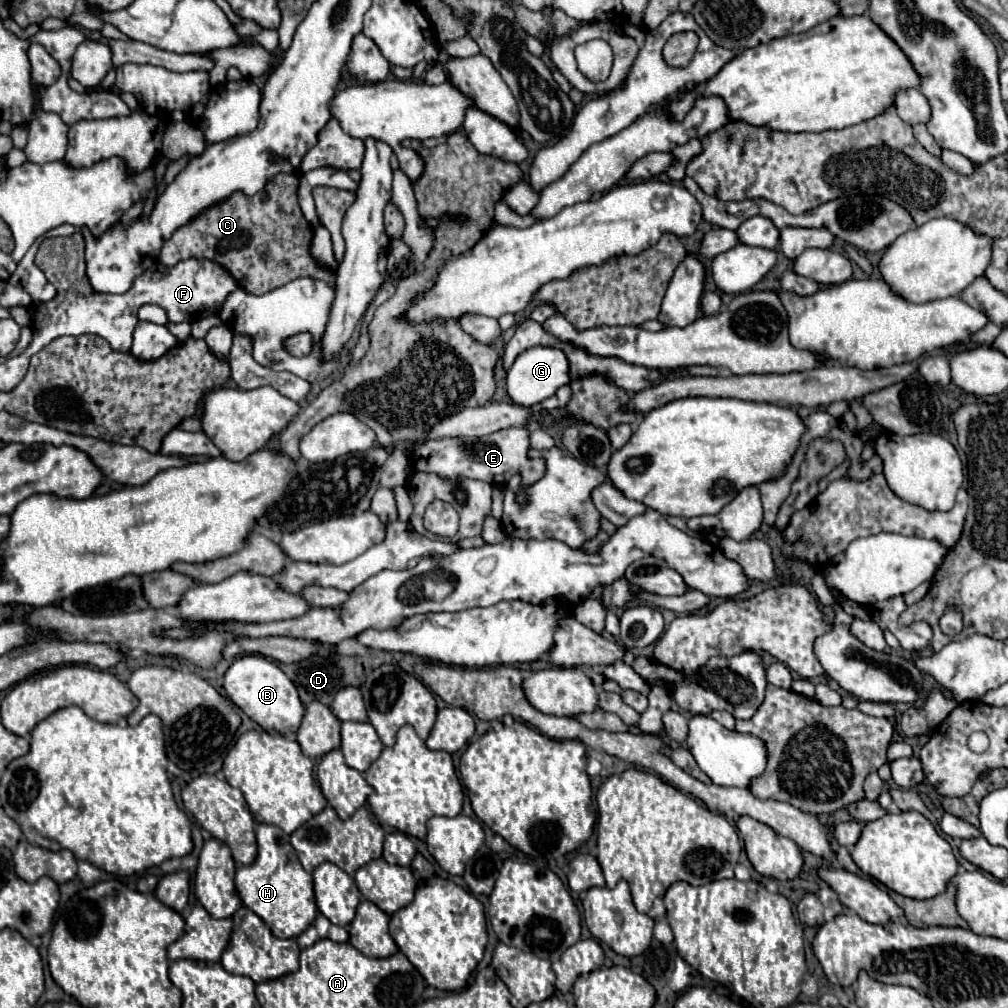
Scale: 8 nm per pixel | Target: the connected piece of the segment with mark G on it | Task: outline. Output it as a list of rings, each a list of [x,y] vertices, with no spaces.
[[[532,347],[530,351],[518,355],[512,369],[508,371],[506,383],[508,383],[508,395],[516,405],[534,407],[544,399],[552,397],[558,391],[558,387],[570,383],[566,355],[560,349],[552,349],[552,347]]]

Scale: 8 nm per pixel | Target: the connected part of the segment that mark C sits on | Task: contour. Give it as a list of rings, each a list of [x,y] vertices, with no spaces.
[[[278,173],[252,197],[236,191],[228,199],[210,205],[190,223],[176,229],[170,239],[164,239],[158,255],[160,263],[174,267],[176,263],[192,257],[210,259],[222,265],[234,277],[238,287],[254,295],[264,295],[266,291],[298,277],[312,277],[334,285],[334,271],[322,267],[310,255],[314,231],[300,211],[298,183],[298,175]]]

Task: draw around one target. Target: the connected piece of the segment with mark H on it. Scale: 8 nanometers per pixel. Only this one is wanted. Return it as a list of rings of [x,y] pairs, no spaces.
[[[260,823],[256,825],[258,857],[252,865],[240,865],[236,869],[236,889],[242,903],[256,915],[266,919],[266,925],[280,939],[298,937],[316,919],[316,901],[312,889],[312,875],[306,873],[296,857],[294,847],[286,841],[290,835],[276,825]]]

